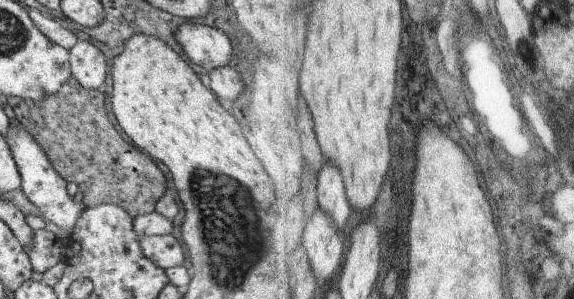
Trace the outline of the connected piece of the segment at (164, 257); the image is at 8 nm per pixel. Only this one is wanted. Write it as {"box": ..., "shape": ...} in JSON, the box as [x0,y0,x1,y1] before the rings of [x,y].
{"box":[138,234,185,268],"shape":[[[173,234],[161,236],[141,235],[138,237],[143,255],[150,259],[158,268],[182,266],[185,261],[183,244]]]}

